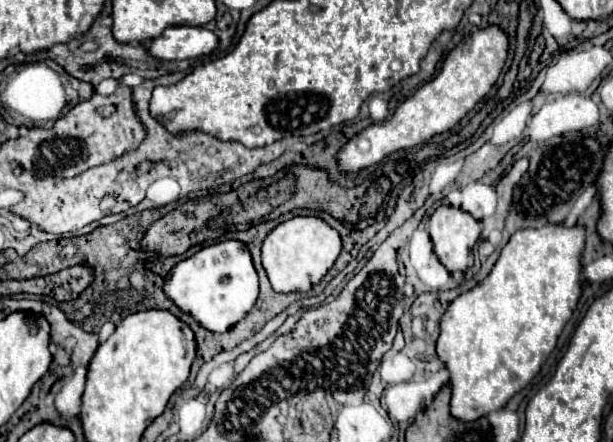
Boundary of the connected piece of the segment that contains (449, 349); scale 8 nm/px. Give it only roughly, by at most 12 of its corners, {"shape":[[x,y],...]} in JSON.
{"shape":[[586,228],[518,230],[438,338],[452,416],[502,408],[582,296]]}

